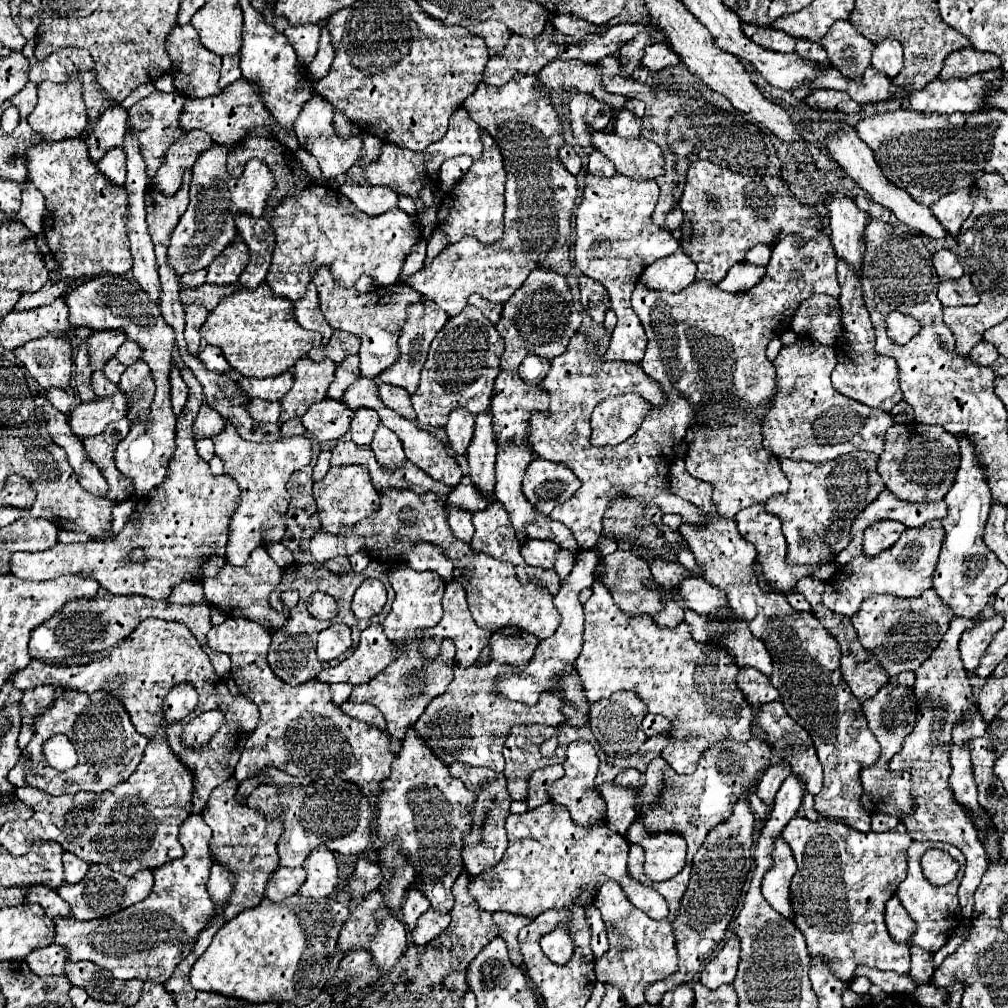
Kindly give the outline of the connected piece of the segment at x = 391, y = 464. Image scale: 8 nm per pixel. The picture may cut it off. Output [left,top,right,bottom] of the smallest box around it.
[372,423,406,469]

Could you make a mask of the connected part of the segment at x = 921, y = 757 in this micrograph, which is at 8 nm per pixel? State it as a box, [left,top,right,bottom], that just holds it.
[890,617,988,917]

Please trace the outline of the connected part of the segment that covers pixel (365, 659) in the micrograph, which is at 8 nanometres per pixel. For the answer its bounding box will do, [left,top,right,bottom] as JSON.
[318,625,396,685]

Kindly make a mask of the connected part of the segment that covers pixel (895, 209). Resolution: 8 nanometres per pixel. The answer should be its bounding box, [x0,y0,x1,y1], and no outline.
[828,125,950,239]

